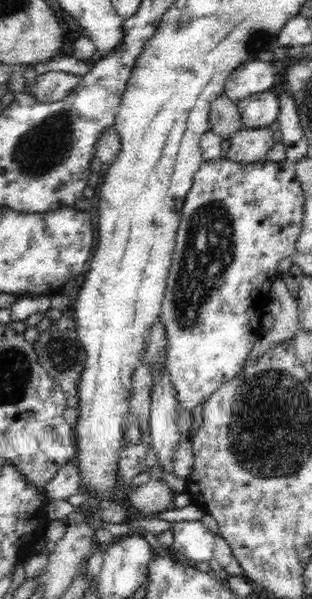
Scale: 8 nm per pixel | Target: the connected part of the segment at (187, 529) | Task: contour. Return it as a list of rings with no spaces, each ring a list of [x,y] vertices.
[[[175,521],[171,525],[175,543],[172,546],[183,553],[187,559],[197,563],[208,563],[211,569],[218,570],[218,563],[213,556],[214,534],[201,522]]]

